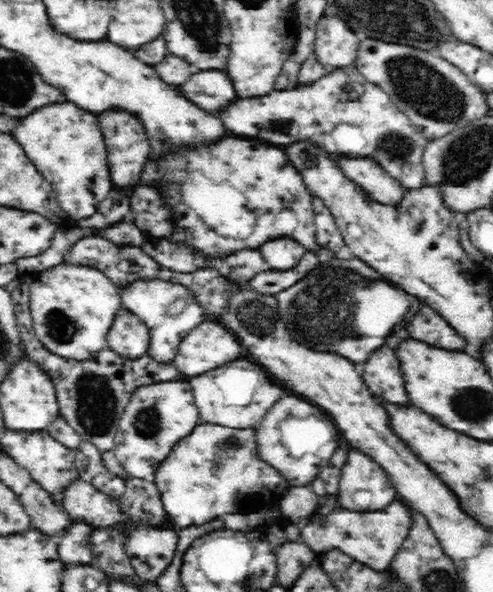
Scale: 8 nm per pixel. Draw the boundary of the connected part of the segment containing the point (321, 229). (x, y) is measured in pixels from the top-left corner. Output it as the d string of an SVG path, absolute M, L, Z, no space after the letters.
M314 197L314 245L320 249L329 249L334 254L345 247L345 238L342 237L334 217L320 198Z

